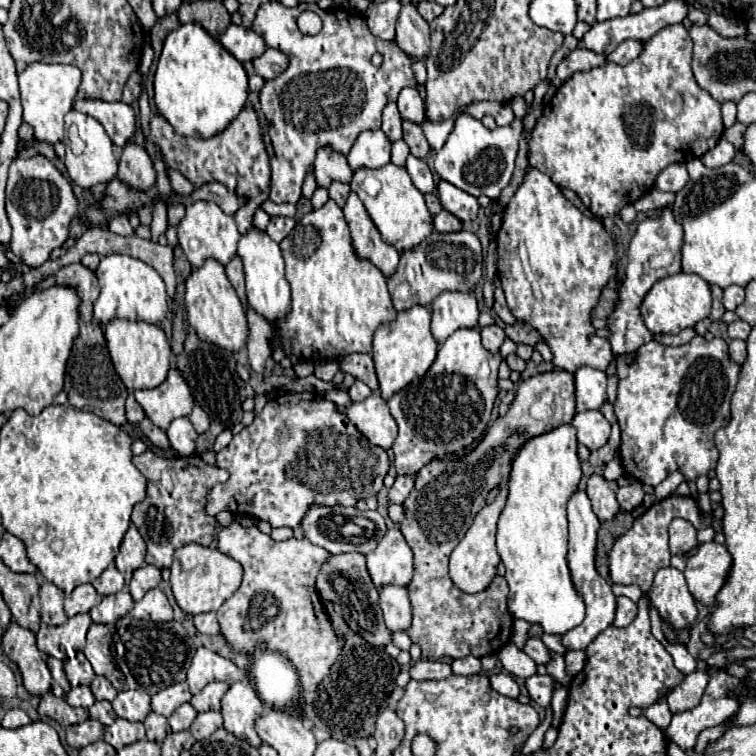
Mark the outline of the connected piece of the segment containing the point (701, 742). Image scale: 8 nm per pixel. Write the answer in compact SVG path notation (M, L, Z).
M724 723L724 725L718 725L718 727L708 727L708 729L704 729L704 731L698 735L698 741L696 741L694 753L700 753L700 751L704 751L704 747L706 747L710 741L718 739L718 737L724 733L724 729L726 729L726 727L728 727L728 725Z

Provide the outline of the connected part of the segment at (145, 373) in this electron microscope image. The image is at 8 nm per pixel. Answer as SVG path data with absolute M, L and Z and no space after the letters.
M112 319L104 327L108 351L114 363L116 373L124 381L128 391L136 389L154 389L160 383L164 383L168 369L170 369L170 343L166 339L166 333L152 323L132 323L124 319Z

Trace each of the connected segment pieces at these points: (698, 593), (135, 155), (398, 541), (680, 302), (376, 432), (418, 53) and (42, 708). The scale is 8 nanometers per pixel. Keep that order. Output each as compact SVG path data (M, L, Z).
M704 543L688 557L684 577L692 597L708 607L716 605L716 595L728 579L732 557L720 543Z
M126 143L116 177L130 187L136 187L142 191L152 189L156 183L156 173L148 151L136 143Z
M398 527L388 529L378 547L366 555L368 573L376 587L400 585L408 587L414 575L412 549L404 541Z
M676 273L670 277L664 277L654 283L654 287L648 291L644 303L642 303L642 319L646 327L652 333L680 333L686 327L694 327L698 321L710 317L712 309L712 295L708 283L698 275L688 273Z
M372 393L368 399L360 403L352 403L346 415L370 443L386 451L392 447L398 435L398 427L388 411L386 401L378 393Z
M404 5L396 21L396 43L412 59L424 61L430 51L430 25L420 19L414 5Z
M46 693L46 695L40 697L38 713L58 721L62 727L68 727L68 725L74 725L74 723L82 723L84 719L88 719L88 711L86 709L70 707L66 703L66 699L60 699L60 697L52 695L52 693Z

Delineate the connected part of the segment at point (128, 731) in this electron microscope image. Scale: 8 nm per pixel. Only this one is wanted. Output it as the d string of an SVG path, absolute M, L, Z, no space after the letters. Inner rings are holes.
M116 719L110 727L104 729L104 741L110 743L116 751L120 751L122 747L126 747L138 739L140 739L138 725L130 723L126 719Z

